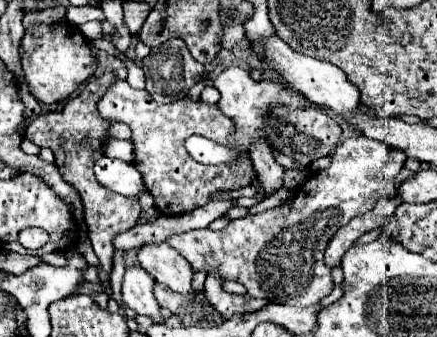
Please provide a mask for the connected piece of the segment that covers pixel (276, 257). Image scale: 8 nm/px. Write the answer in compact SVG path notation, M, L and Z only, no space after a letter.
M364 135L348 137L336 147L332 165L310 175L302 187L292 193L288 203L274 209L230 221L222 231L196 229L176 233L166 243L176 249L194 269L218 273L220 279L232 279L246 287L250 297L264 297L272 303L314 305L332 293L334 281L324 263L324 249L332 235L352 217L368 213L380 197L394 197L394 177L404 165L406 153Z

